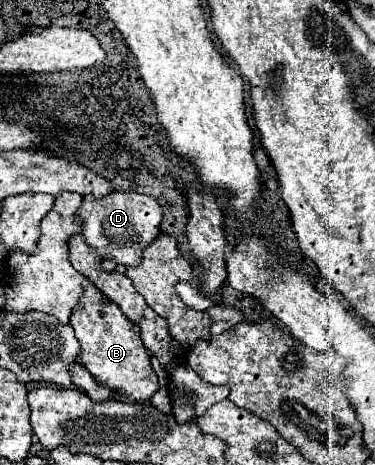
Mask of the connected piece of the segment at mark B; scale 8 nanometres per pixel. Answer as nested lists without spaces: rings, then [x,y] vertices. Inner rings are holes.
[[[84,281],[82,301],[72,311],[70,325],[76,331],[76,337],[82,345],[80,363],[94,375],[96,383],[112,389],[118,397],[132,401],[146,401],[158,391],[158,377],[150,365],[150,355],[144,349],[142,339],[134,333],[132,323],[124,313],[108,301],[92,281]]]

